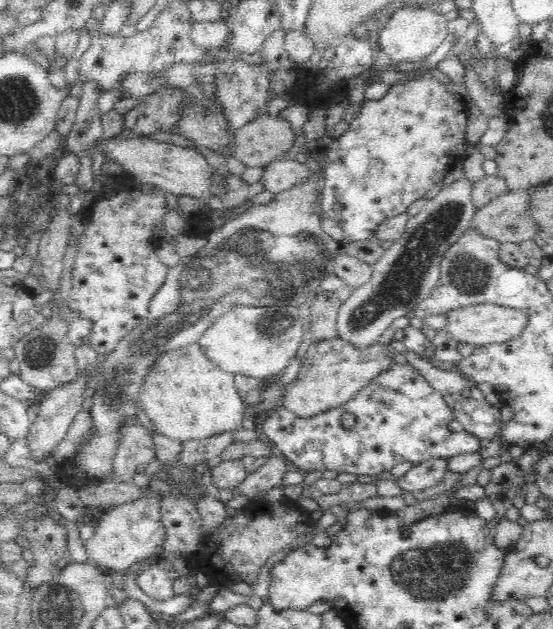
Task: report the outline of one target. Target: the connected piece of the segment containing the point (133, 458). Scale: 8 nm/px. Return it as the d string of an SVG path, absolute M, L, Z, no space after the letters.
M136 418L124 429L124 437L120 439L114 477L118 481L132 481L138 467L147 466L156 459L156 442L152 433L146 430Z

